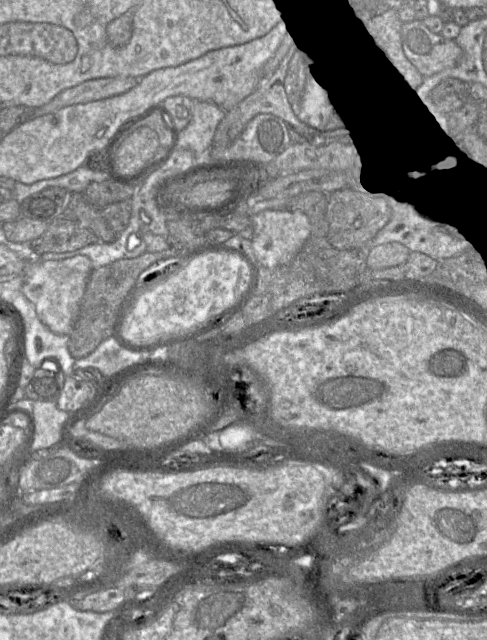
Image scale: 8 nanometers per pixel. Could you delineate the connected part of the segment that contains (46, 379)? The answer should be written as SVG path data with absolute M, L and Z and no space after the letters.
M45 359L25 388L25 397L34 401L57 402L66 376L56 361Z

